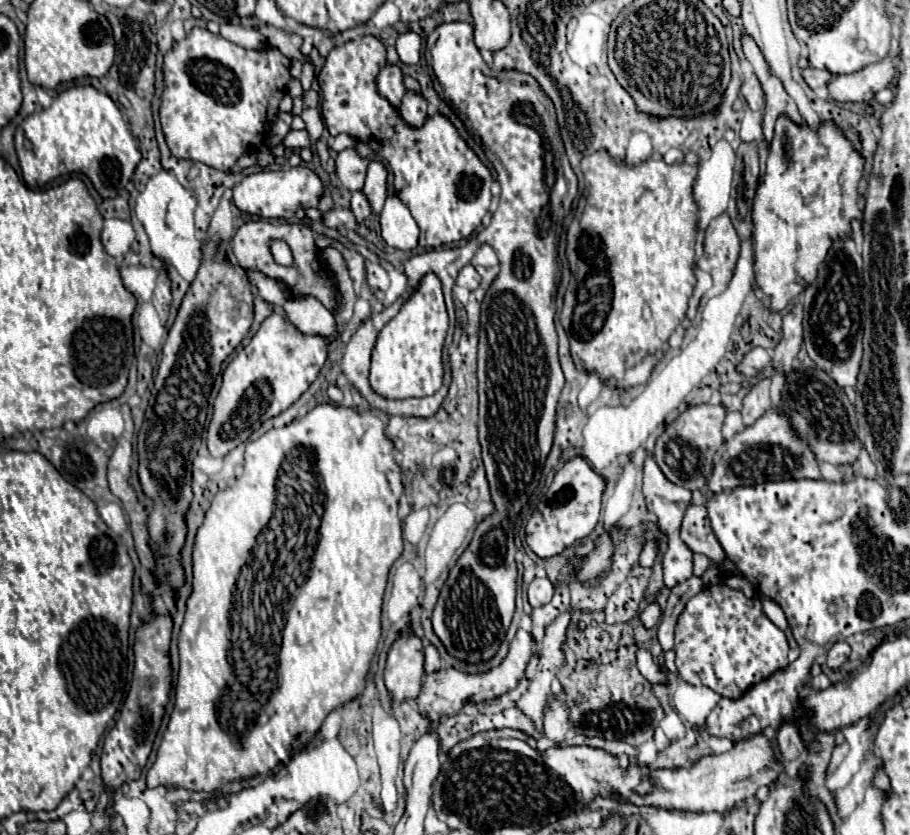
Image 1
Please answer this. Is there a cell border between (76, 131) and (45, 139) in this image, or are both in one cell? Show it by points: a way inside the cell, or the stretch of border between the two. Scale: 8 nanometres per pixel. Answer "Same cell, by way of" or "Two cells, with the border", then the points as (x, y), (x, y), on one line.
Same cell, by way of (64, 137), (50, 137)

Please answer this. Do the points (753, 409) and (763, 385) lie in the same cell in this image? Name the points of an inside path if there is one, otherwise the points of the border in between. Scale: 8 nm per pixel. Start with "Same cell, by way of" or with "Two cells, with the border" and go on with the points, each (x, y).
Same cell, by way of (754, 396)

